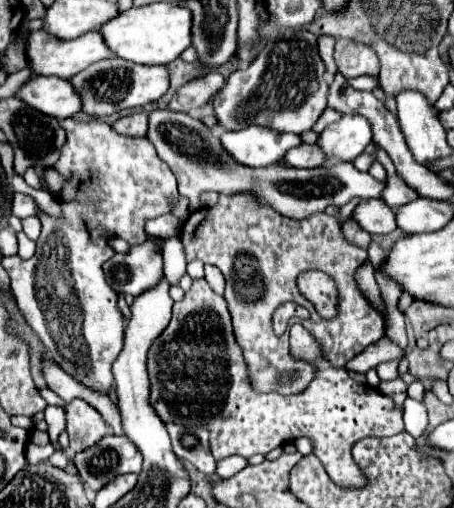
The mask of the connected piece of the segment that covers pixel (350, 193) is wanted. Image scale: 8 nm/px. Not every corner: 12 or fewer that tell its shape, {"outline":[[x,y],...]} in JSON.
{"outline":[[148,113],[146,135],[200,209],[200,193],[252,191],[304,219],[386,183],[350,161],[288,169],[236,163],[184,113]]}

